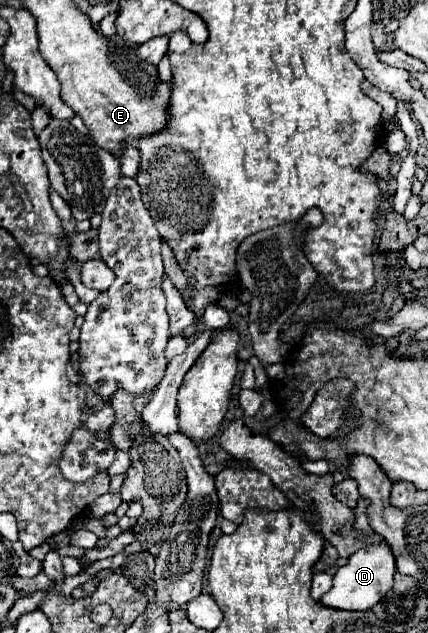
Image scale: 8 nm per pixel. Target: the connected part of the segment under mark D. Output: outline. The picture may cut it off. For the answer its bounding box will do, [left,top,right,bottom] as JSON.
[321,540,395,610]

